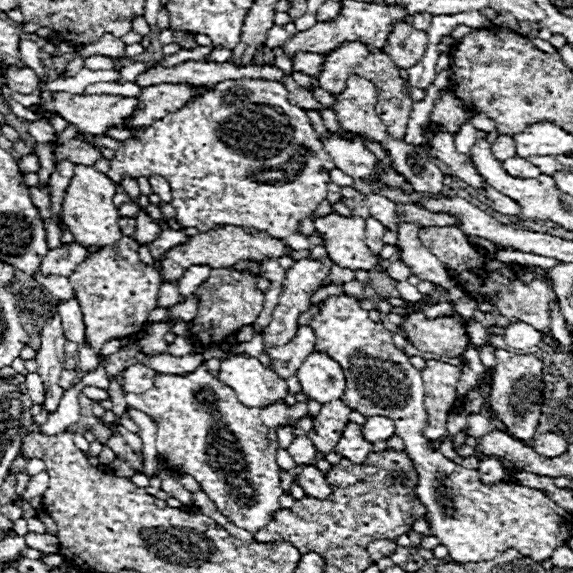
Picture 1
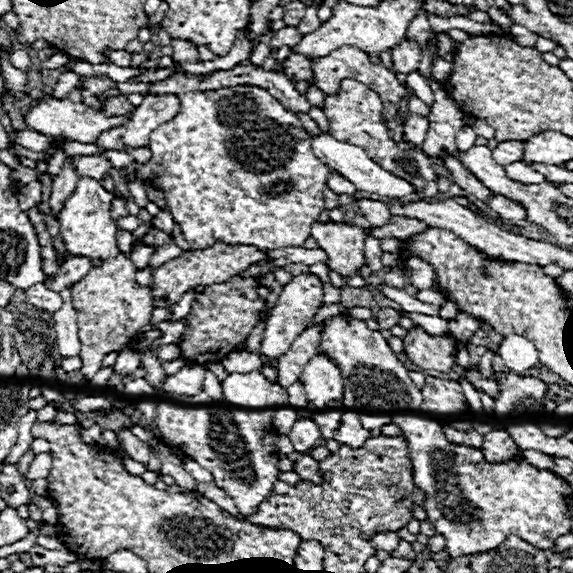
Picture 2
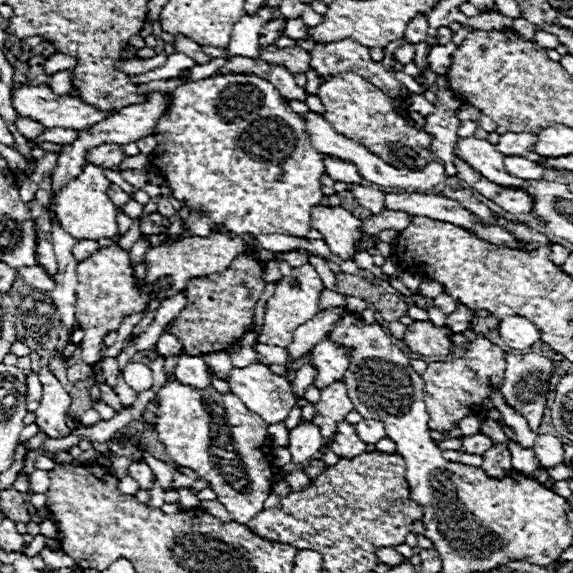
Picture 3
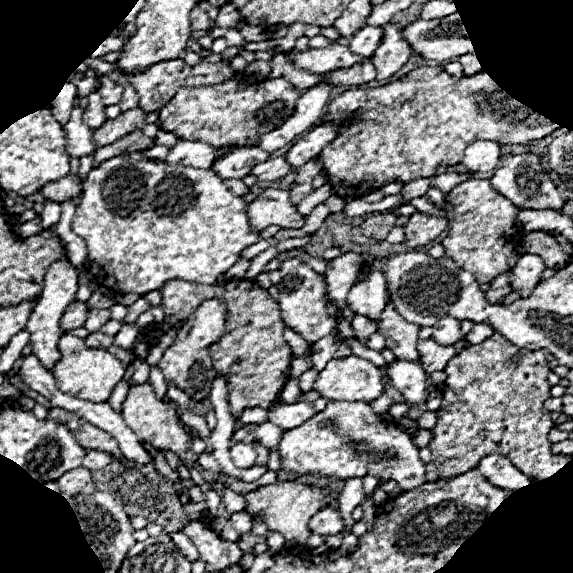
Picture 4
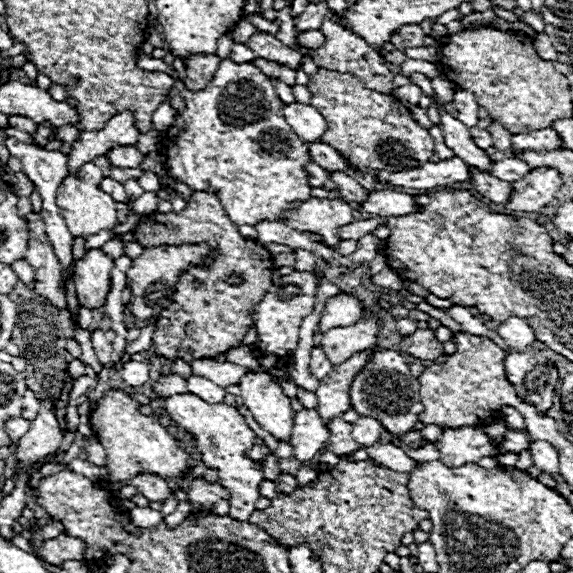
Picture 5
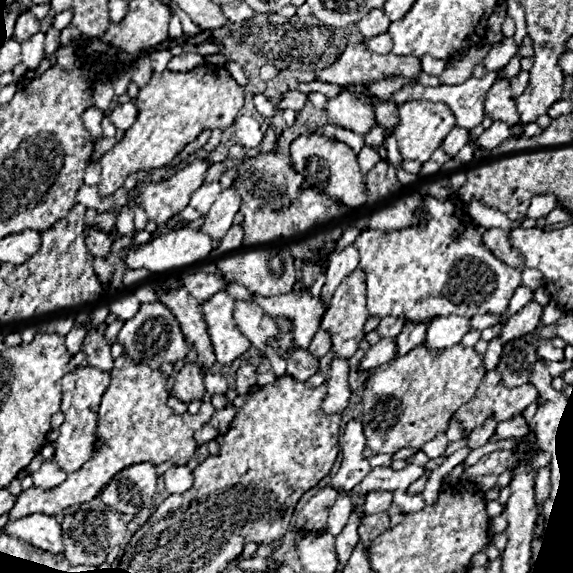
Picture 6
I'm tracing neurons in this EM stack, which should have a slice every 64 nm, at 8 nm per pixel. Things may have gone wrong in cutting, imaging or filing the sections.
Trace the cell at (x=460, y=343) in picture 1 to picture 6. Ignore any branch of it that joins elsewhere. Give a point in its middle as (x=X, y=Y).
(x=189, y=384)

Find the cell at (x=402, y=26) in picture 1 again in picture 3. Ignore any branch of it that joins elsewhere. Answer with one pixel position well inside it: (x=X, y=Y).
(x=405, y=55)

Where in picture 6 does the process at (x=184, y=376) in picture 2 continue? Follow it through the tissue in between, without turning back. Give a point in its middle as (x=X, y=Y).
(x=202, y=199)

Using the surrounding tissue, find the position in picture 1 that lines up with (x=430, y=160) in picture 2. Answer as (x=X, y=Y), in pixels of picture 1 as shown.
(x=431, y=153)

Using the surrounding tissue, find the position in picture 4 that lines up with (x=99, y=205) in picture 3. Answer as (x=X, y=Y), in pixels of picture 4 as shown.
(x=96, y=361)

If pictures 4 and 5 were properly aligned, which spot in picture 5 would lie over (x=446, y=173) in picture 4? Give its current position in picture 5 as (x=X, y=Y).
(x=480, y=319)

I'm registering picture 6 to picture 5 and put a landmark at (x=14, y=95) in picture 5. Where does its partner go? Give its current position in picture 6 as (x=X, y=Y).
(x=547, y=87)

